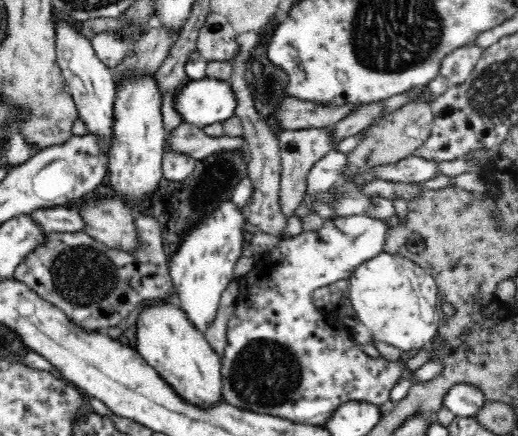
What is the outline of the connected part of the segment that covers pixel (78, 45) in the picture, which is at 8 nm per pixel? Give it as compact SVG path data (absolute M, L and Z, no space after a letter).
M60 21L56 25L55 39L57 62L61 67L65 86L75 101L78 118L84 122L88 133L96 137L100 144L100 152L108 159L113 139L114 102L117 92L111 68L98 59L91 41L88 41L84 35L80 35L70 23Z

